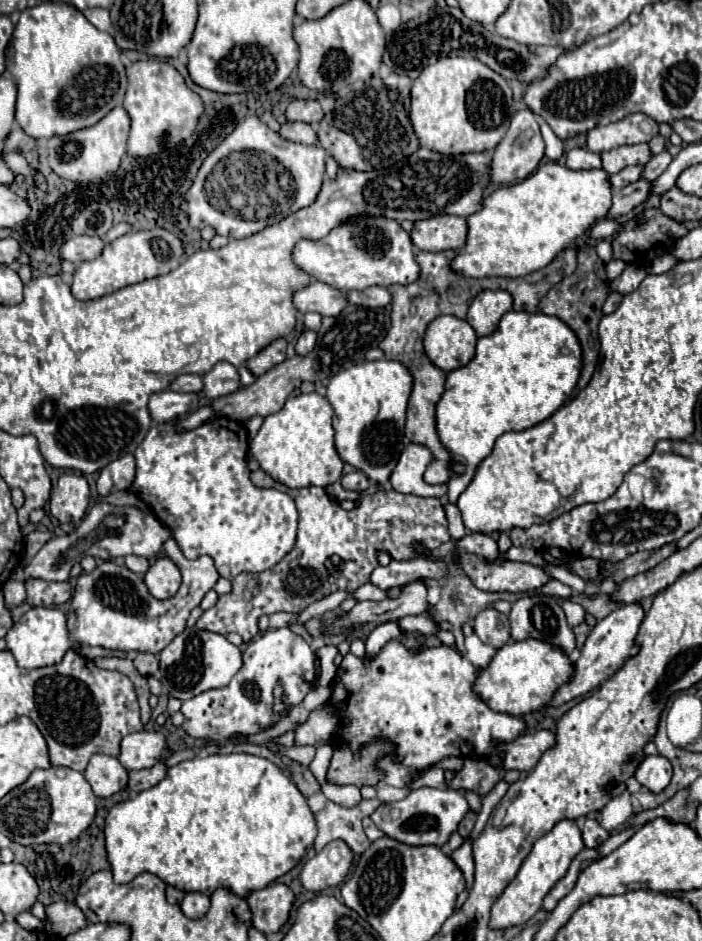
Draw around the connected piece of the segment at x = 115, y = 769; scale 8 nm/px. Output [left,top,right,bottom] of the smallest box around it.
[84,754,128,798]

